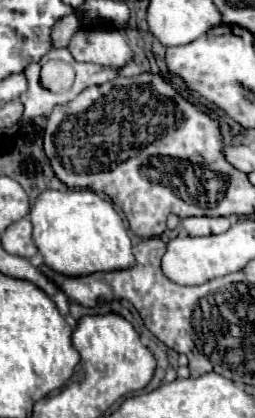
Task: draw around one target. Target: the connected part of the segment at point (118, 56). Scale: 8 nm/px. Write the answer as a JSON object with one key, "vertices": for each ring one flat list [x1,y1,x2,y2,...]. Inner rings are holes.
{"vertices":[[80,29,74,33,70,45,68,45,72,57,76,61,88,61,88,63,100,63,106,67,124,67,134,59,132,49,128,47,124,33,118,29]]}

